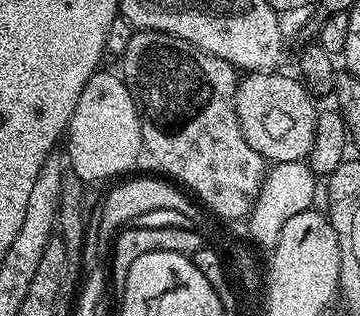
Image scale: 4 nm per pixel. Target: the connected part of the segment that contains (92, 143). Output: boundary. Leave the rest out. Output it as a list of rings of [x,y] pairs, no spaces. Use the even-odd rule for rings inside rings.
[[[108,78],[89,80],[87,86],[83,88],[83,94],[79,94],[79,102],[69,119],[68,167],[86,182],[93,180],[109,182],[132,173],[129,164],[131,154],[137,151],[137,139],[133,135],[138,129],[137,121],[139,118],[135,118],[135,114],[131,111],[128,97],[123,95],[123,90],[119,86],[115,86],[114,80]]]

